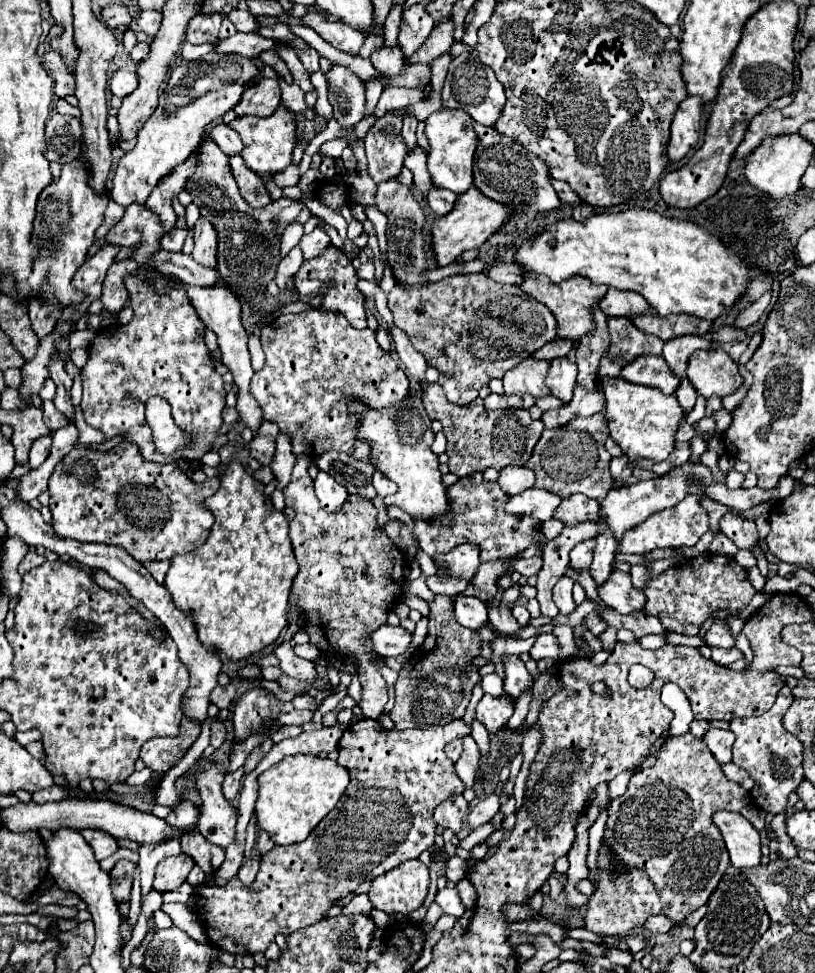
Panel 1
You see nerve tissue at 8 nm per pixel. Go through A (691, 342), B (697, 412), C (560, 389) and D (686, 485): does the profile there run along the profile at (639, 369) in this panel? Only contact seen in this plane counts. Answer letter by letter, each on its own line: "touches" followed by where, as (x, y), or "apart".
A: touches (669, 367)
B: apart
C: apart
D: apart

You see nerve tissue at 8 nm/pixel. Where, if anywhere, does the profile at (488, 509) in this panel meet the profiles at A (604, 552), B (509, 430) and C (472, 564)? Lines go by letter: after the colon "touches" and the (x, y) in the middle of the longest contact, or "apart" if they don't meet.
A: apart
B: touches (470, 475)
C: touches (462, 544)

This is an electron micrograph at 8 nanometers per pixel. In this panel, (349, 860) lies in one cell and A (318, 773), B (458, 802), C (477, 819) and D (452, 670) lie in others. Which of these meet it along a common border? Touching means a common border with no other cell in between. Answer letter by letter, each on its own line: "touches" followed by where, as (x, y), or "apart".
A: touches (328, 812)
B: touches (439, 803)
C: apart
D: touches (427, 727)

